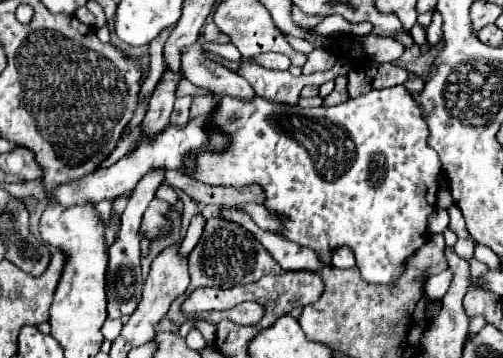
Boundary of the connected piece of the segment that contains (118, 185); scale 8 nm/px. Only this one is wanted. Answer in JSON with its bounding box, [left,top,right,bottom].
[54,85,442,283]

